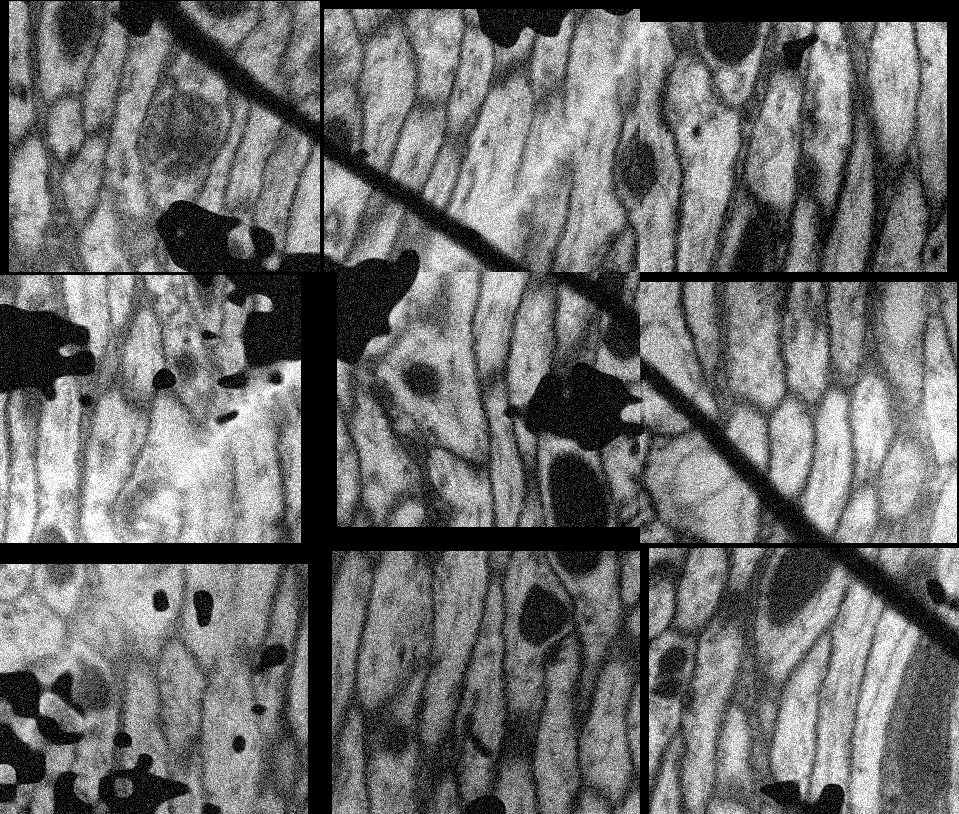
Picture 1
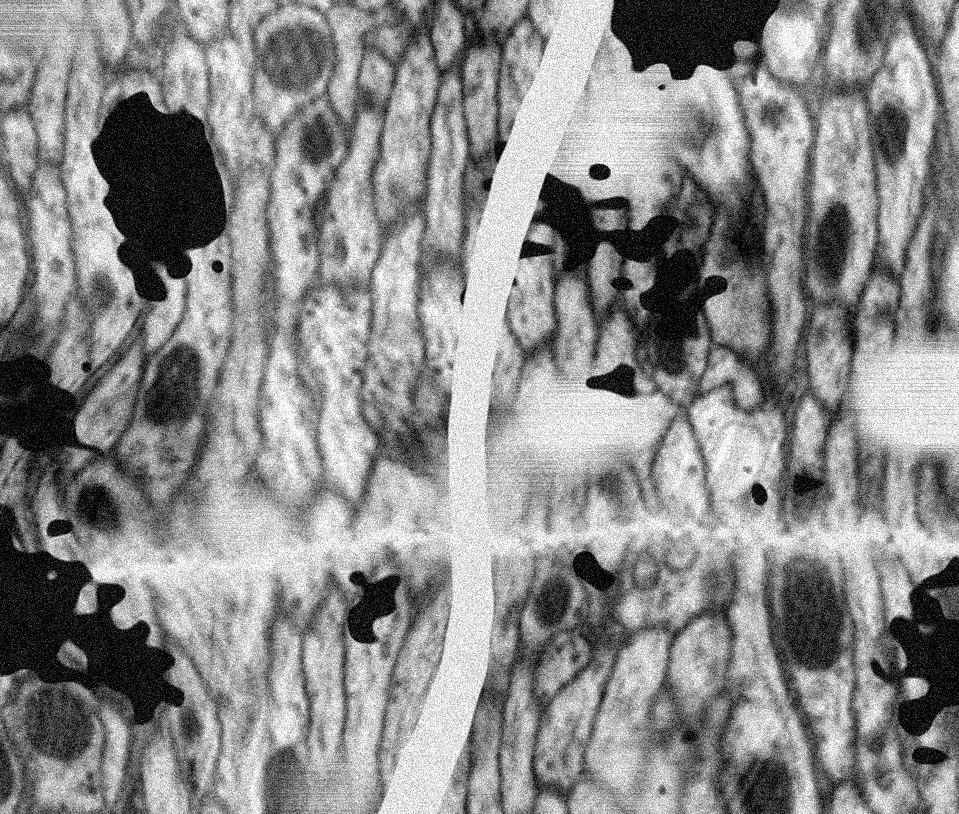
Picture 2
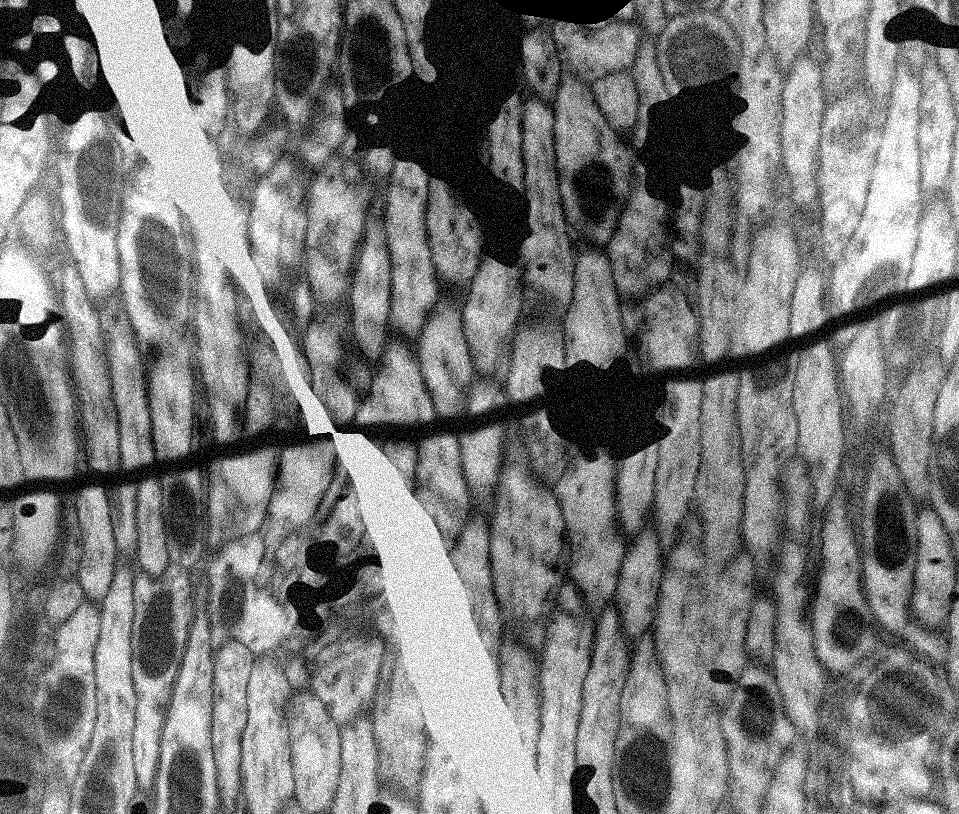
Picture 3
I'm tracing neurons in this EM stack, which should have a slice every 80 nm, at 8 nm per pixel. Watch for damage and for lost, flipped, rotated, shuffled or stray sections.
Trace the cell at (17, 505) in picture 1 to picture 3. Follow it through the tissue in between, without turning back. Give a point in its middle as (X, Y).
(936, 584)

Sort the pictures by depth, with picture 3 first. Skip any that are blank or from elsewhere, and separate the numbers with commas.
3, 2, 1

